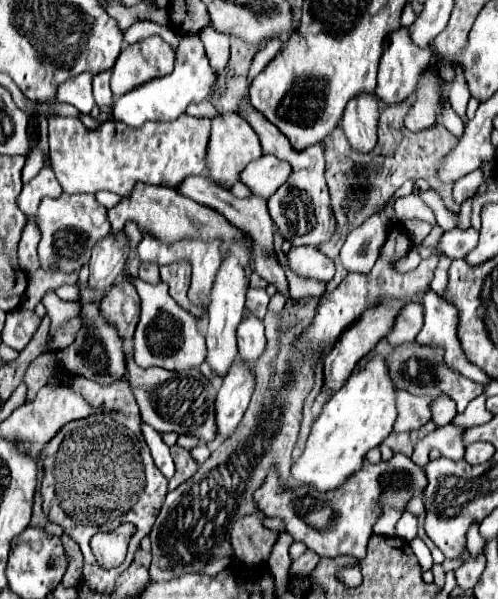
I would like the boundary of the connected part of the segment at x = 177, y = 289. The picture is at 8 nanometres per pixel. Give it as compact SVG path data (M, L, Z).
M178 261L172 265L160 267L160 279L170 287L170 295L180 307L184 307L194 317L202 317L204 309L200 305L192 305L192 301L188 299L188 287L190 287L190 263L188 261Z

